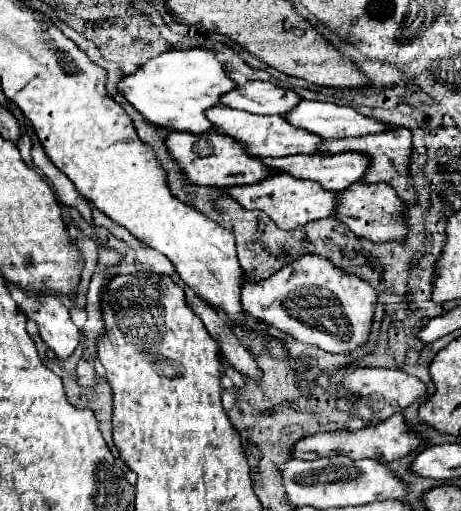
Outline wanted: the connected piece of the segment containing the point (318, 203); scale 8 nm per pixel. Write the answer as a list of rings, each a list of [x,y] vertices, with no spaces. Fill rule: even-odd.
[[[271,176],[263,180],[263,184],[251,184],[251,186],[239,186],[239,188],[227,188],[229,196],[233,196],[243,208],[247,210],[263,210],[279,228],[283,230],[295,230],[299,226],[305,226],[311,220],[319,218],[333,218],[337,206],[337,192],[327,192],[321,184],[315,184],[311,180],[295,180],[293,176]]]

